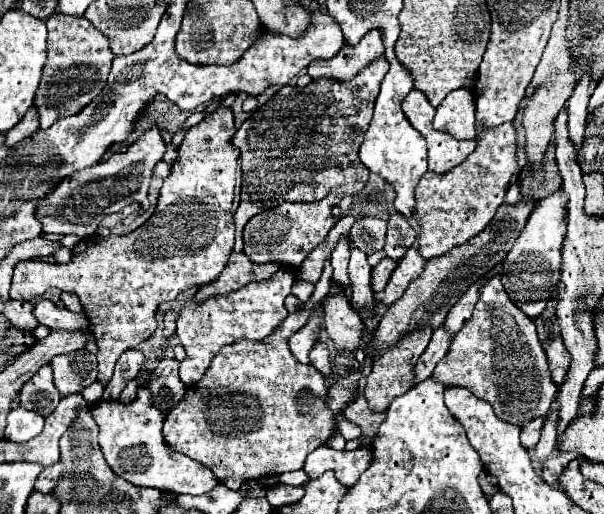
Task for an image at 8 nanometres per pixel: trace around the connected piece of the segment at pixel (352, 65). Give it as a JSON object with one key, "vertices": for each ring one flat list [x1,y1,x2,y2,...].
{"vertices":[[369,31,359,45,343,45,341,51,333,59,317,59,307,67,313,79,333,79,333,81,349,81,361,69,371,65,375,59,383,55,381,31]]}

